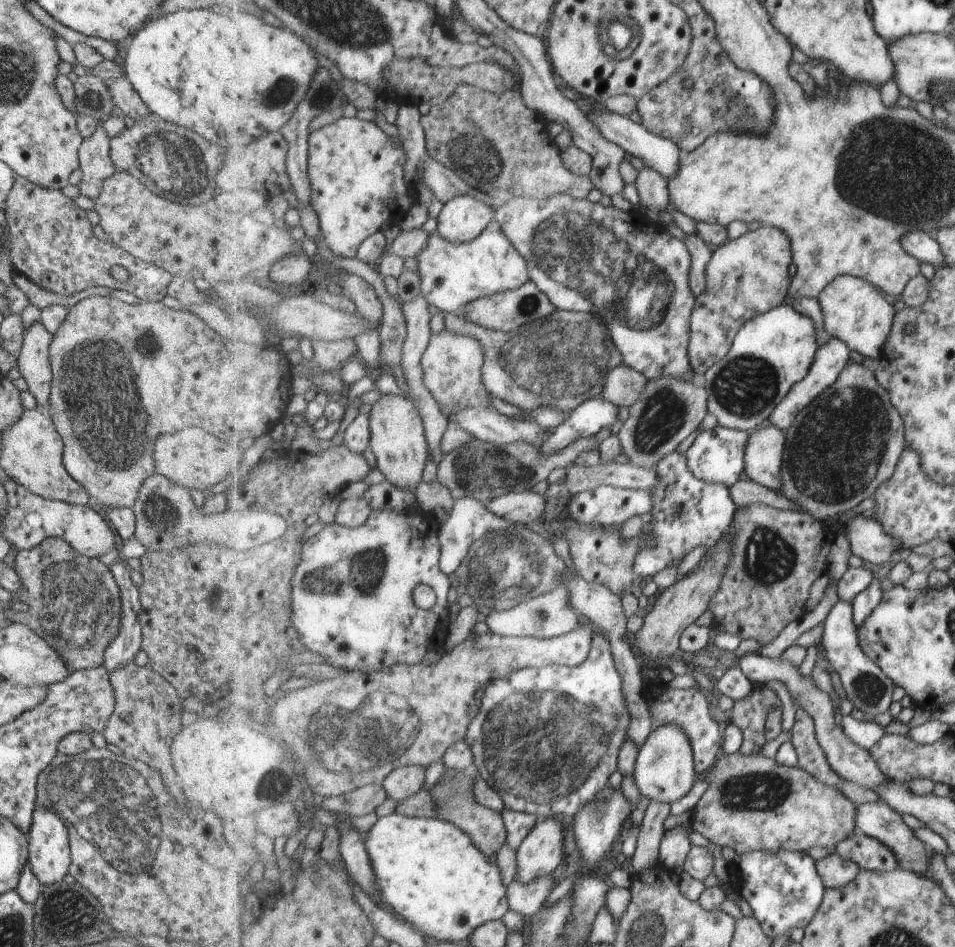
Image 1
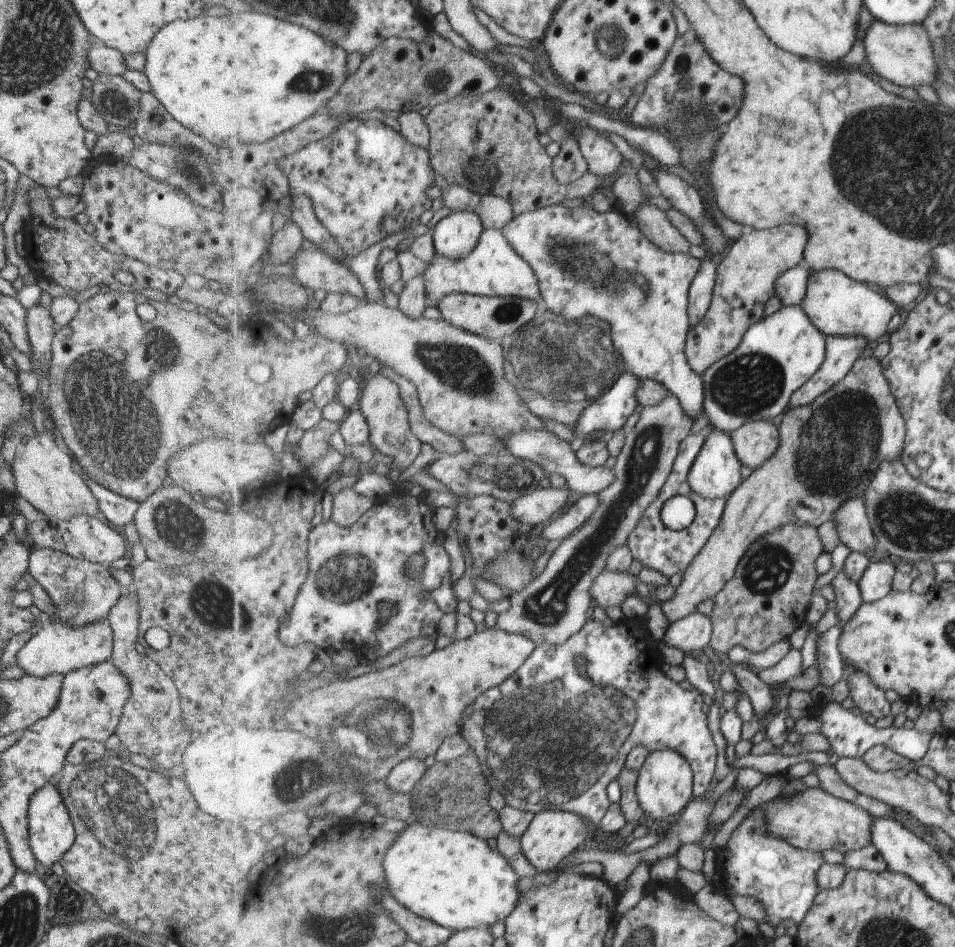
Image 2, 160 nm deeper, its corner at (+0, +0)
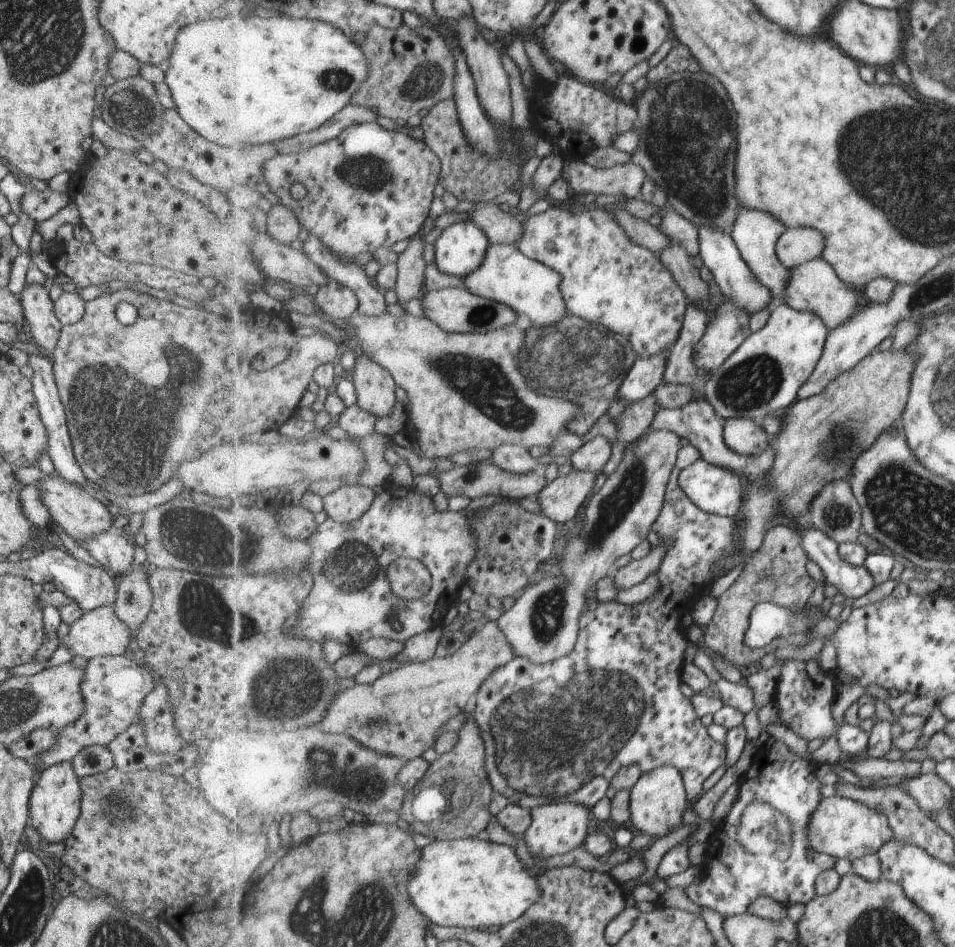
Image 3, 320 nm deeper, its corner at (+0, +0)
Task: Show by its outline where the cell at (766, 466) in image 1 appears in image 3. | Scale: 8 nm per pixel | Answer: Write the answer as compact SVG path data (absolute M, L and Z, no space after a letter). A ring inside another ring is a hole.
M748 418L724 420L724 437L731 450L742 455L756 455L773 441L760 423Z

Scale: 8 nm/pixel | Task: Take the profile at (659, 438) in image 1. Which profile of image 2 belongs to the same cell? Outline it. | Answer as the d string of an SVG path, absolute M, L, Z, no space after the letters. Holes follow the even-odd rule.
M672 393L667 394L667 398L661 404L647 406L640 413L640 417L635 426L626 436L626 440L617 456L617 461L613 467L615 480L613 484L599 493L599 510L587 520L587 524L582 528L576 529L569 538L565 539L552 553L544 571L533 579L525 590L515 594L510 598L510 608L502 614L498 614L496 627L509 633L528 636L538 646L549 644L560 646L570 641L575 634L587 625L587 612L593 604L591 598L591 588L593 582L602 574L609 556L623 544L628 545L631 532L639 526L641 518L645 516L645 510L659 498L659 492L665 486L667 478L671 475L675 460L678 458L680 447L686 441L689 432L693 428L695 421L691 416L687 416L683 402Z

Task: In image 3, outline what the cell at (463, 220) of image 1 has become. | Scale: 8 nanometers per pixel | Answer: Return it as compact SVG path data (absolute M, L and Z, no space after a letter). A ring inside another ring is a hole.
M473 221L452 224L434 242L436 266L447 275L463 279L483 264L489 244L486 232Z

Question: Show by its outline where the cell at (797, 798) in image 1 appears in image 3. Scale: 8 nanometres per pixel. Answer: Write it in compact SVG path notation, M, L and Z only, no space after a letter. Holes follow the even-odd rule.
M834 794L824 798L810 822L811 846L835 858L855 862L858 858L878 854L883 845L894 840L894 830L887 815L867 803Z

